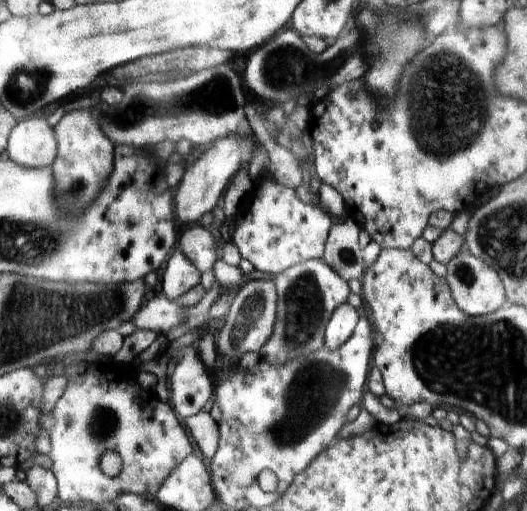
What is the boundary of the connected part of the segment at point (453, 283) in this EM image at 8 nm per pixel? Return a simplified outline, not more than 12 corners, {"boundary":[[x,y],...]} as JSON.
{"boundary":[[462,247],[446,281],[468,317],[506,303],[500,275]]}

